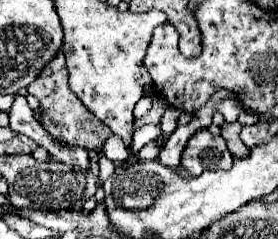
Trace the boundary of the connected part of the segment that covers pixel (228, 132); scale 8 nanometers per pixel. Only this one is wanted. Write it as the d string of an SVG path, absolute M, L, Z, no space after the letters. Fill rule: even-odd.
M235 121L235 123L223 123L221 125L221 137L227 141L227 147L233 155L247 155L247 147L241 143L239 139L239 131L241 131L241 125Z

